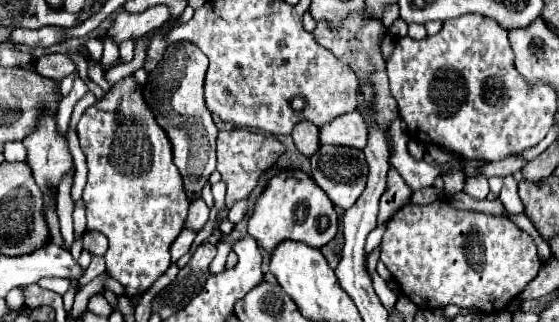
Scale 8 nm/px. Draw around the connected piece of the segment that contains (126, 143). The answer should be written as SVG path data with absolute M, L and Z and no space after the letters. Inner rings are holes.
M132 76L114 84L112 92L90 106L80 118L76 132L88 164L88 180L82 194L88 230L98 230L108 238L108 252L104 254L106 272L124 286L124 294L128 298L136 298L168 270L170 244L180 234L190 206L182 176L172 162L172 144L168 142L164 130L156 124L154 114L146 106L142 90L136 86Z

